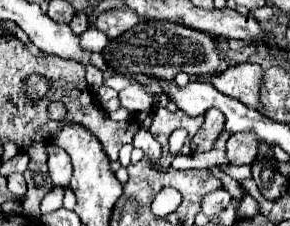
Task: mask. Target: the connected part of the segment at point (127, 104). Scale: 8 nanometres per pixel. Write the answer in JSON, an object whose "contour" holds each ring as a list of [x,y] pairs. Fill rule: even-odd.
{"contour":[[[127,86],[119,92],[119,102],[123,108],[127,108],[131,114],[139,114],[153,108],[153,94],[149,94],[143,86]]]}

